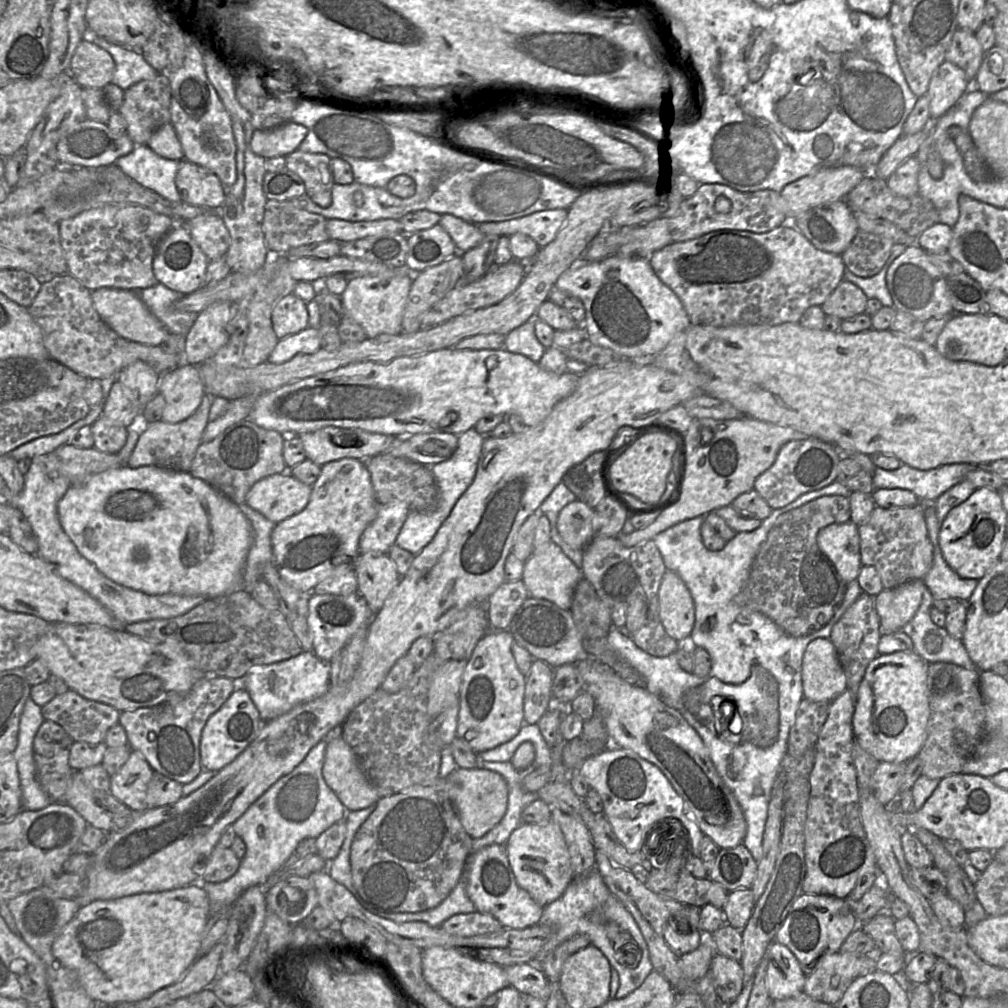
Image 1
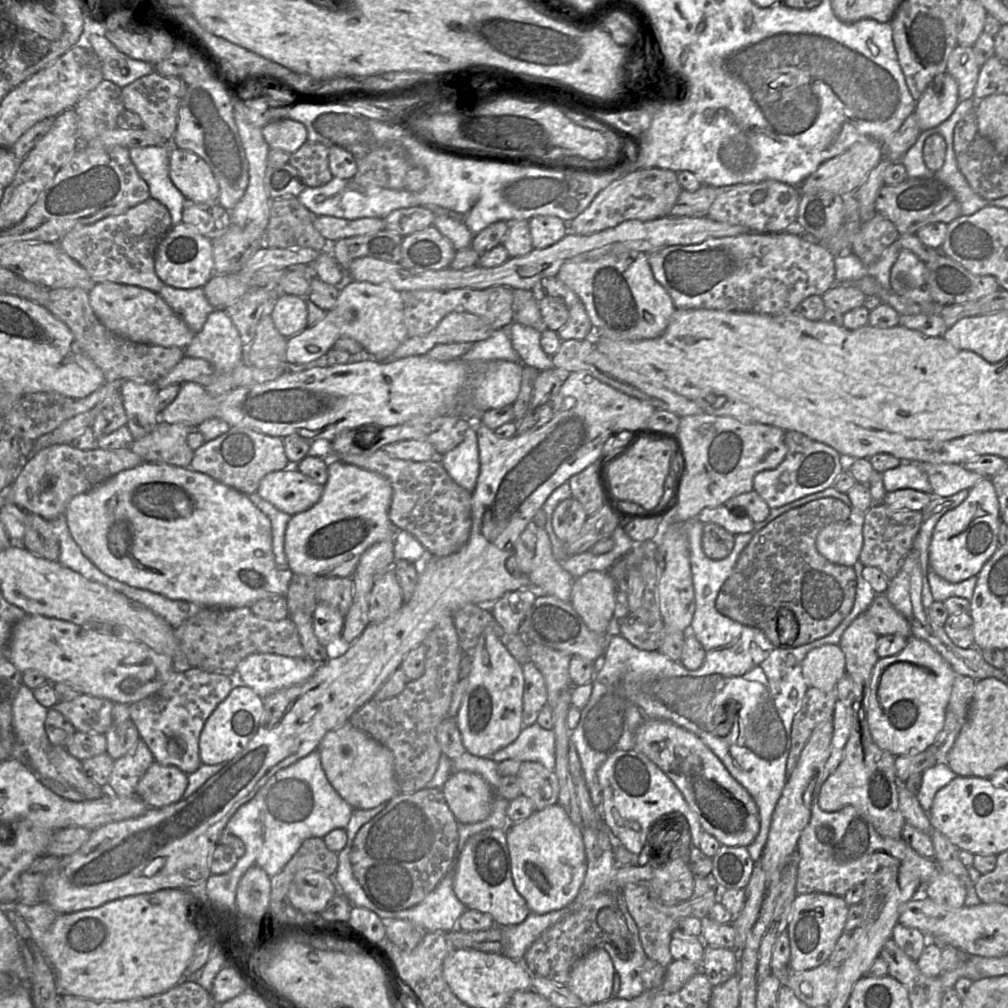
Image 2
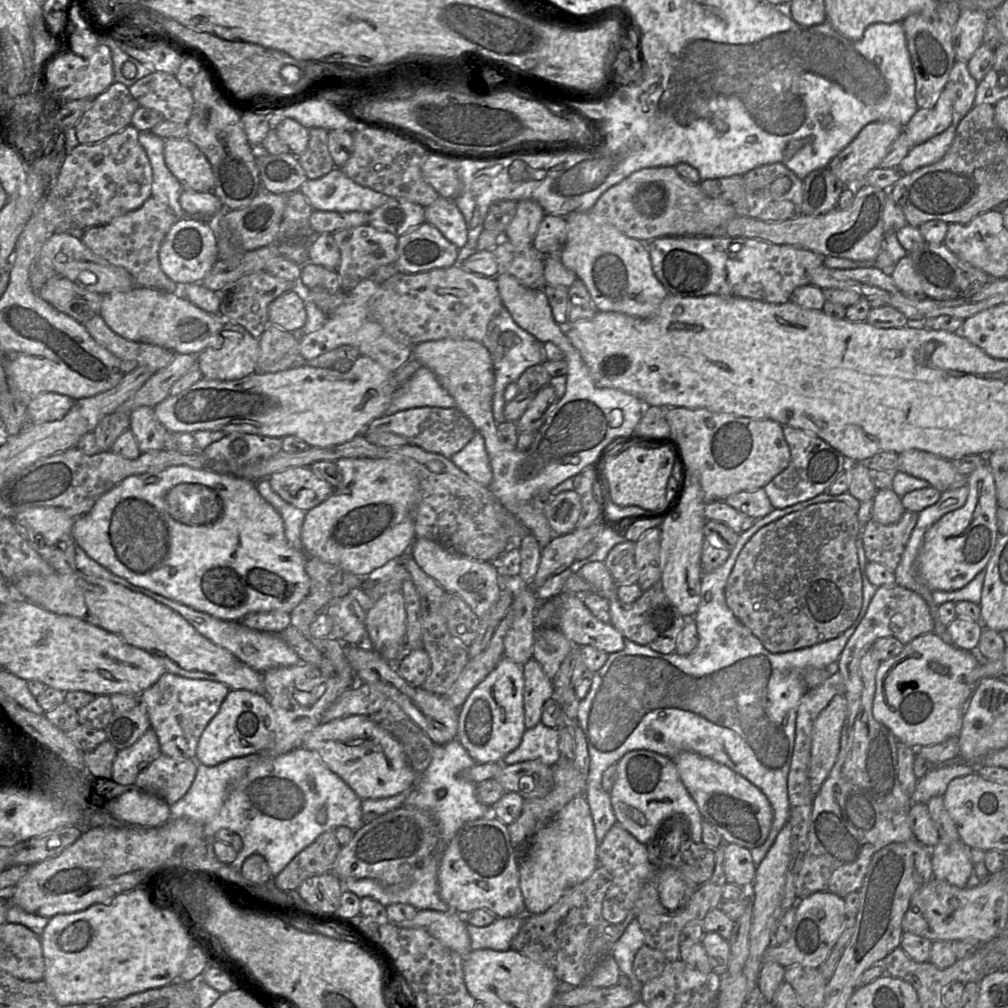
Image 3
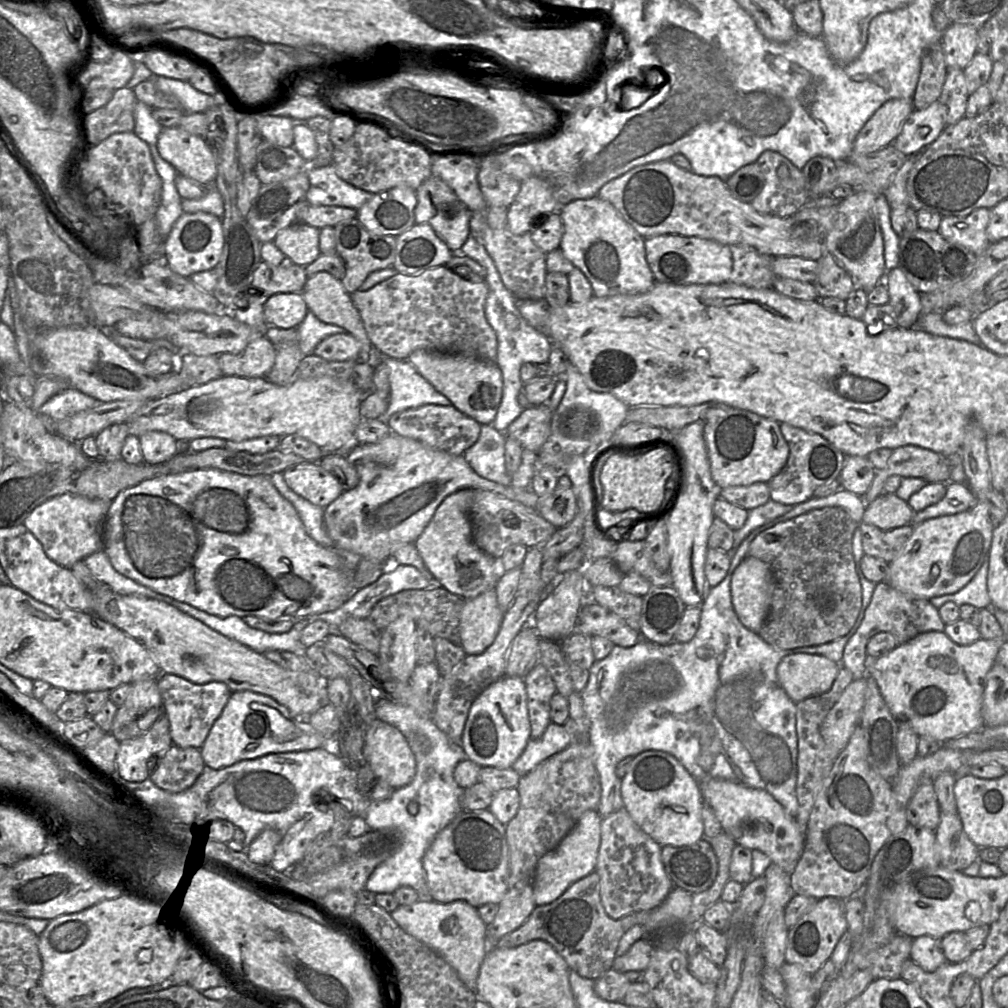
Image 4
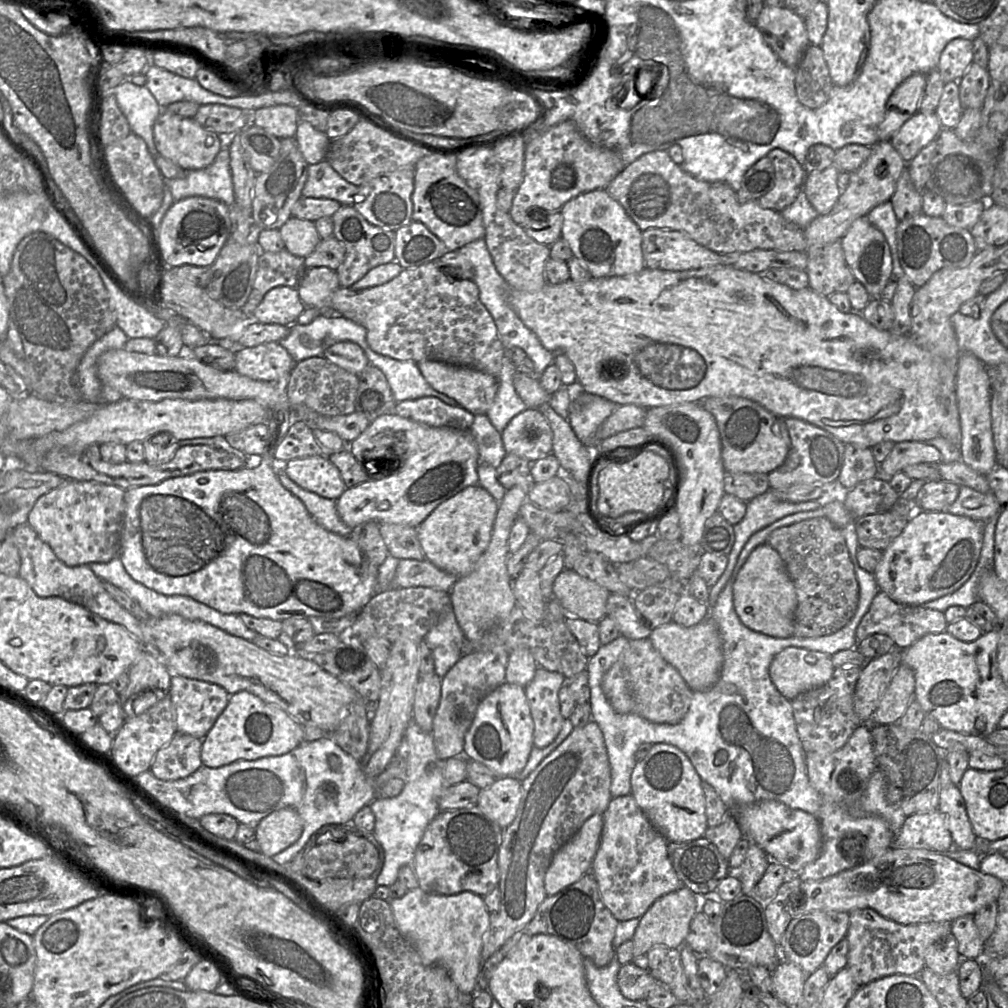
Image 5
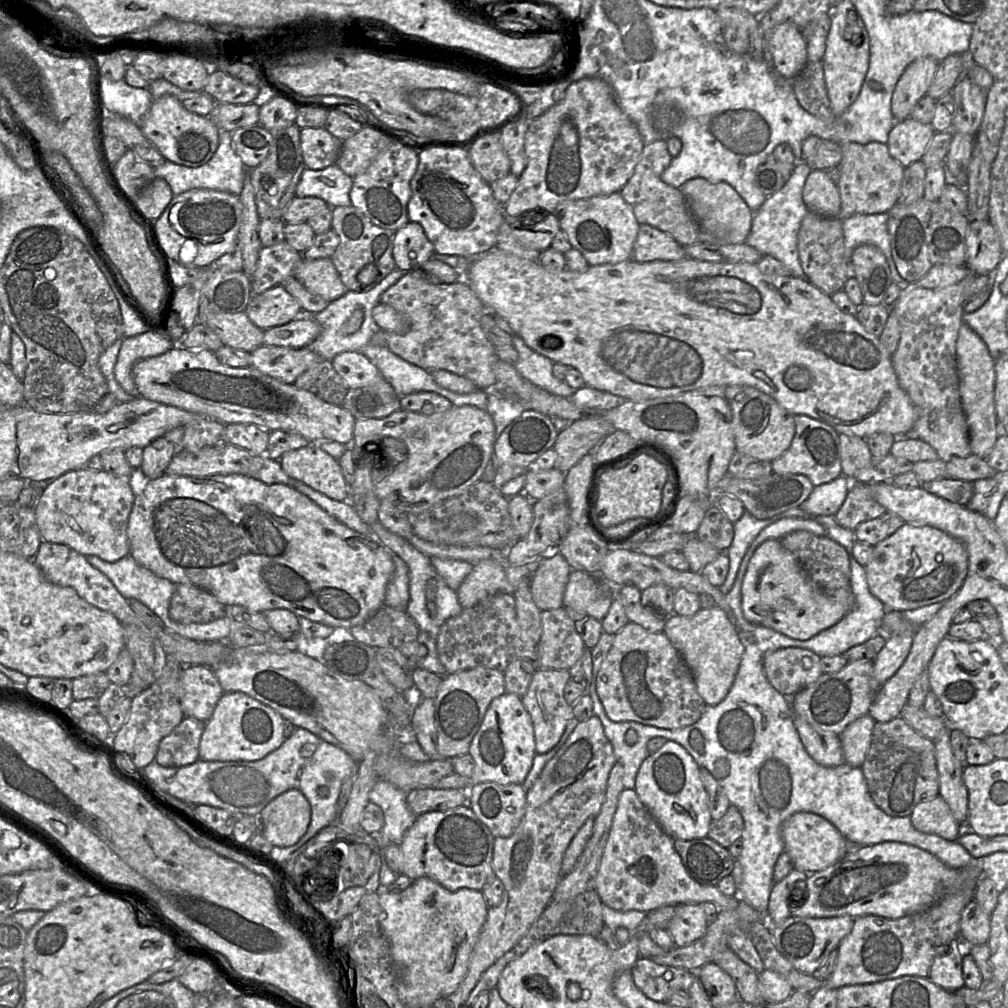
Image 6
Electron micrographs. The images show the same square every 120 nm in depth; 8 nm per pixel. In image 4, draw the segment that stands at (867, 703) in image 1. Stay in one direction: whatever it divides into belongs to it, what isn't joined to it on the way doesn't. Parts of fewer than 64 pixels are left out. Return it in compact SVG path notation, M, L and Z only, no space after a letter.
M944 631L924 632L899 644L888 654L875 658L867 655L866 675L872 676L891 714L898 722L907 722L918 736L929 736L944 743L963 734L981 730L984 727L981 714L987 674L995 664L995 658L1006 635L995 639L982 639L970 645L959 645Z

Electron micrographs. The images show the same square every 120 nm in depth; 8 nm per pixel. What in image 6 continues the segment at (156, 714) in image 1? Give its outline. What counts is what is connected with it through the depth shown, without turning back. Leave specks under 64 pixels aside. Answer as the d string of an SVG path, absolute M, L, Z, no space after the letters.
M188 665L181 671L181 707L186 716L206 722L224 691L213 670L204 665Z

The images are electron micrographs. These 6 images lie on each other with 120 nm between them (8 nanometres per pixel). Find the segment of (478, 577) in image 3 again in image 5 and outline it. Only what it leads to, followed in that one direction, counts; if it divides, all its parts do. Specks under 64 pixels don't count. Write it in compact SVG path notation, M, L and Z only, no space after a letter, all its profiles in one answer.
M480 485L466 487L442 502L417 529L417 538L425 559L458 577L471 573L489 545L498 505Z

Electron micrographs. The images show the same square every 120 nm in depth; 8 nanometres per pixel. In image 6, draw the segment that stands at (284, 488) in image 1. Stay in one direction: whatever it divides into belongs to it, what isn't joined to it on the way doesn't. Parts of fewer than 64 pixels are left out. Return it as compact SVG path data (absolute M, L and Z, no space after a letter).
M318 443L290 451L283 455L280 464L292 479L337 501L350 498L350 485L345 481L337 459L327 454Z

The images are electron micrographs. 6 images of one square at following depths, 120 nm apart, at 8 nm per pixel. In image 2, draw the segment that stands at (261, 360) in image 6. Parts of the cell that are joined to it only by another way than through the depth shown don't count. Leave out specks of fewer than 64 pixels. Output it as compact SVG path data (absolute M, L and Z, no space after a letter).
M217 308L209 314L203 328L195 333L190 344L184 348L184 355L204 359L213 365L218 376L204 388L209 395L219 396L237 388L231 373L236 366L245 361L245 348L238 330L225 310Z

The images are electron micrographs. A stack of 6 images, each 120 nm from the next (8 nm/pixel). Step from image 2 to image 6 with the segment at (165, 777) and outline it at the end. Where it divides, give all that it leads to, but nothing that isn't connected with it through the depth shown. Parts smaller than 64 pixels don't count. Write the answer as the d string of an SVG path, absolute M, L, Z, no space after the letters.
M186 716L158 746L155 761L163 767L183 767L199 759L199 744L204 723Z

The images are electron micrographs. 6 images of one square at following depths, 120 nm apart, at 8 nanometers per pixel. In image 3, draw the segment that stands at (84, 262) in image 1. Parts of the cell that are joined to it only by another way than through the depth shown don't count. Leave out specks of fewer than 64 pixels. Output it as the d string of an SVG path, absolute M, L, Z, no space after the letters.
M150 197L138 209L113 219L109 224L88 228L79 233L79 236L83 244L94 254L114 266L124 268L133 277L137 287L174 293L177 284L162 271L159 250L176 221L177 218L168 205Z

